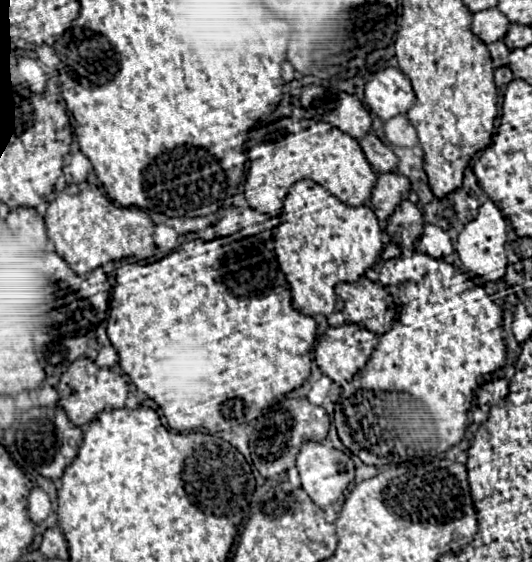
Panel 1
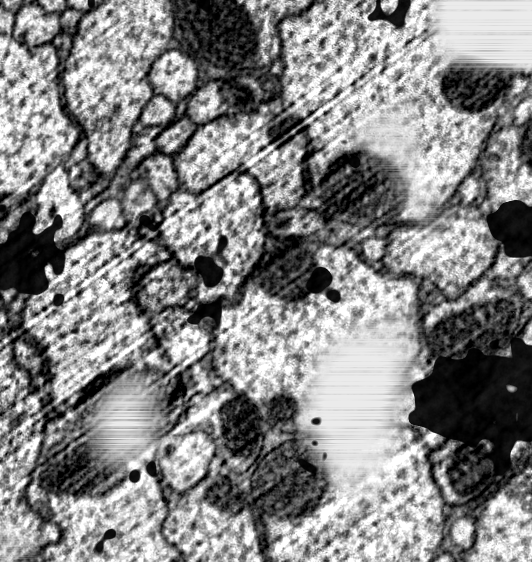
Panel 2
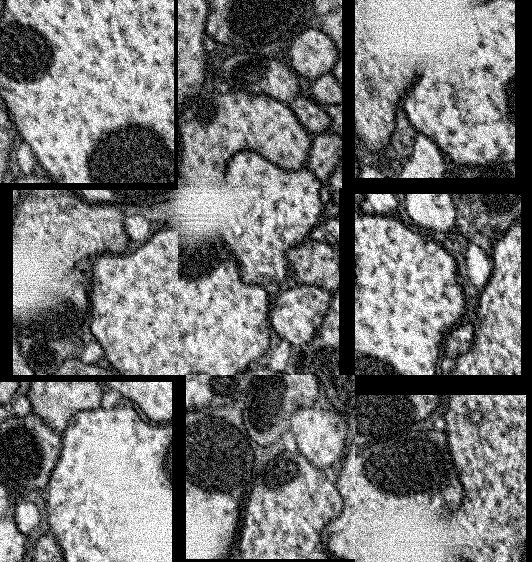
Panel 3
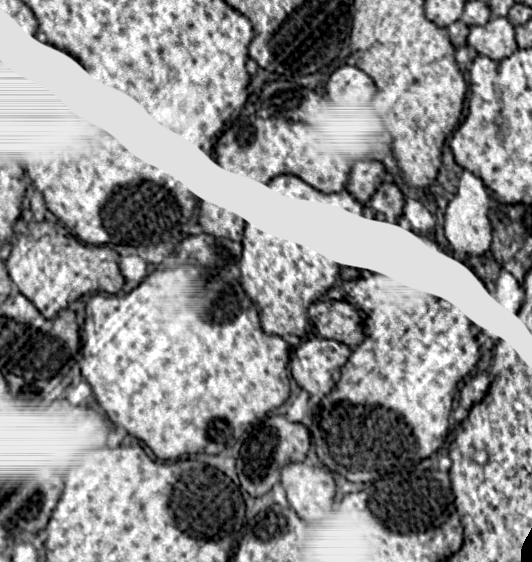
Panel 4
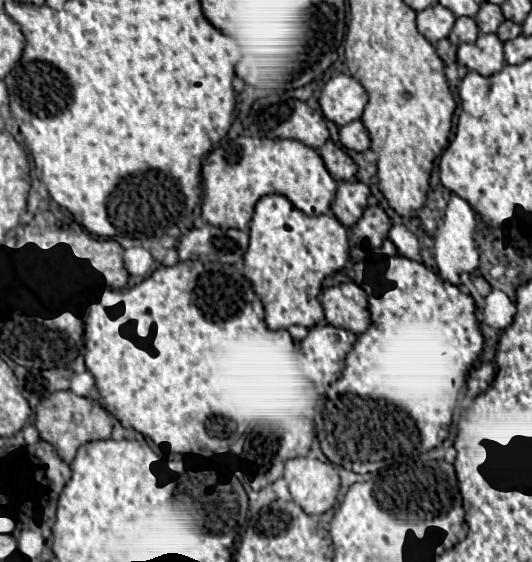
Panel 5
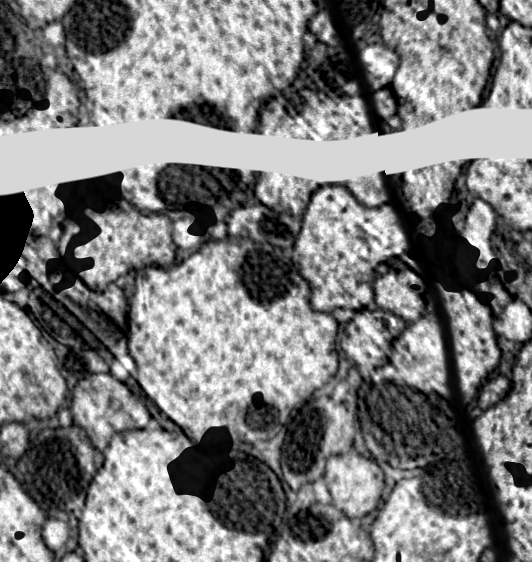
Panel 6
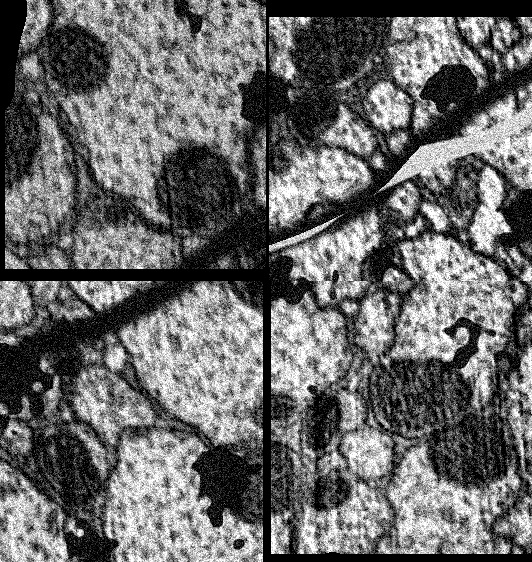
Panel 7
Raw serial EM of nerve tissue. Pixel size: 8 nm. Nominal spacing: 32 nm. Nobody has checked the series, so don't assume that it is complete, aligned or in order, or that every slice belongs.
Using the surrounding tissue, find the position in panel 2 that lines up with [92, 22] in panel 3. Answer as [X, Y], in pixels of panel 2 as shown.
[404, 51]

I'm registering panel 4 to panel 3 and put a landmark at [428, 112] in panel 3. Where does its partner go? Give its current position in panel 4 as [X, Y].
[474, 149]

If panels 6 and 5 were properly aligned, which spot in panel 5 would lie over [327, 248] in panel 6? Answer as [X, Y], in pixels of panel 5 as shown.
[275, 259]

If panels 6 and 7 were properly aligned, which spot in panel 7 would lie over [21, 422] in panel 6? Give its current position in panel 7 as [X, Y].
[24, 418]

